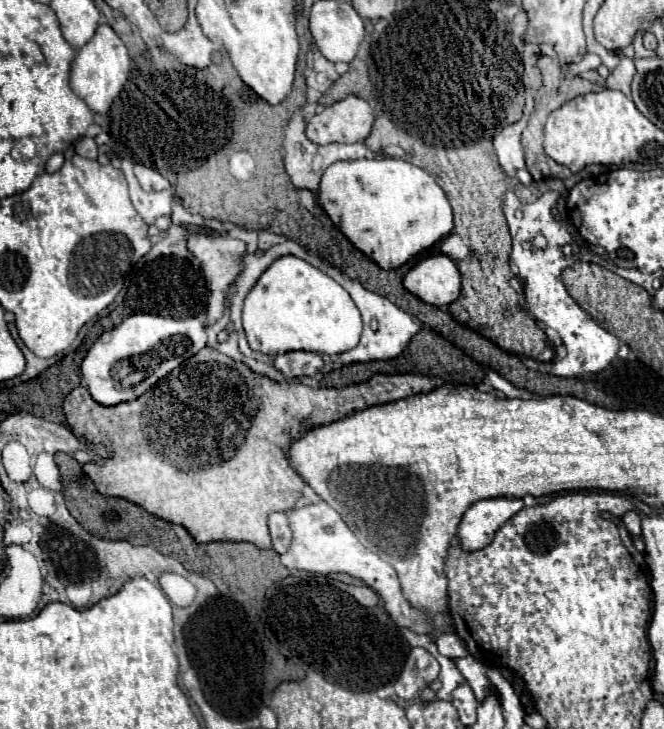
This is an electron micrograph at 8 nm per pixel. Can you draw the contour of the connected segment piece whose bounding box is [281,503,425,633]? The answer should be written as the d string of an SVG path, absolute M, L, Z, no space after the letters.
M327 503L307 505L301 509L293 509L287 515L289 515L291 531L293 531L293 543L291 543L291 549L285 555L281 555L281 563L285 567L303 569L303 571L321 573L321 575L349 573L351 577L365 581L373 591L377 591L381 595L389 617L397 625L409 627L417 633L425 633L425 613L413 609L409 605L409 601L403 599L395 569L389 563L381 561L373 551L363 547L363 543L357 541L355 533L343 523L343 519L339 517L339 513L333 507L329 507Z

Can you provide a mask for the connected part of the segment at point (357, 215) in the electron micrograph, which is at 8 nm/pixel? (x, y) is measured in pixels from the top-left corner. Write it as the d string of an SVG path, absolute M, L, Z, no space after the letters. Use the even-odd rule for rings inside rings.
M393 157L337 161L327 167L319 205L335 227L383 269L397 269L453 231L453 211L443 189L421 167Z

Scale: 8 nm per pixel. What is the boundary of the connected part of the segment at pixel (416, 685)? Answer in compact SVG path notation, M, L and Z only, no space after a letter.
M413 647L399 679L395 681L395 691L401 699L411 701L419 697L419 691L429 687L437 679L437 675L439 675L437 659L423 647Z

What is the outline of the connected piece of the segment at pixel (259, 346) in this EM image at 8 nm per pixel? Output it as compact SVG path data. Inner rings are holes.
M287 255L271 263L249 291L243 307L243 329L253 351L281 355L287 351L315 351L337 355L353 349L361 337L361 313L349 293L311 263Z

